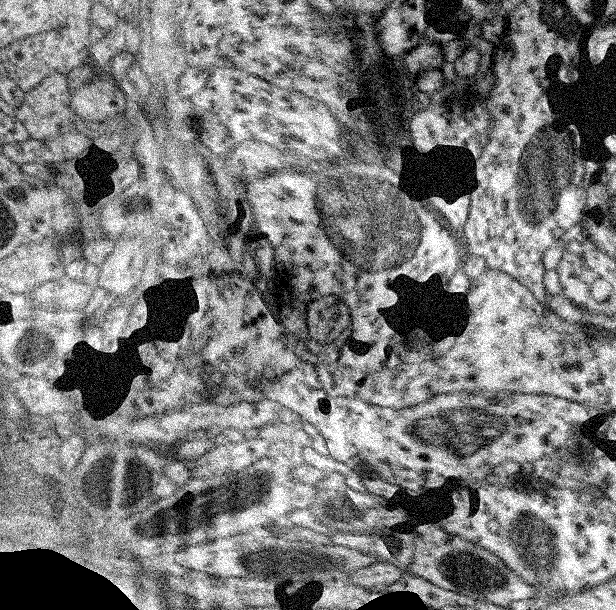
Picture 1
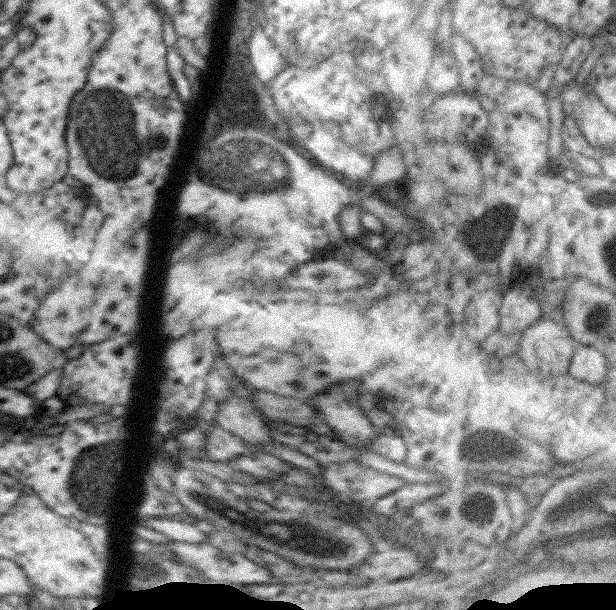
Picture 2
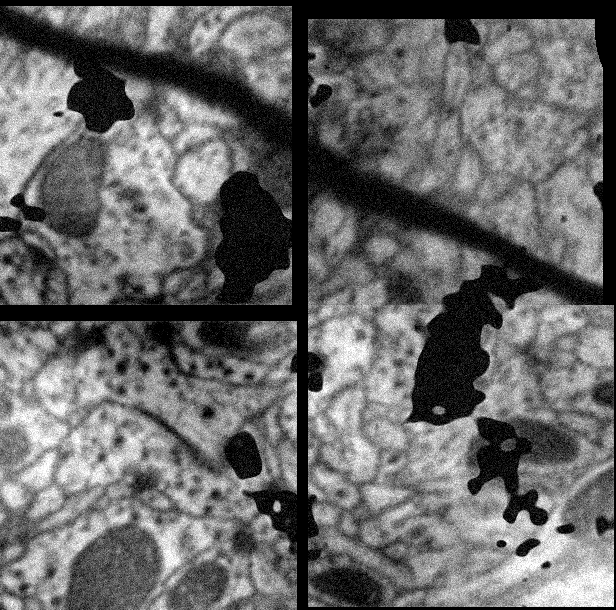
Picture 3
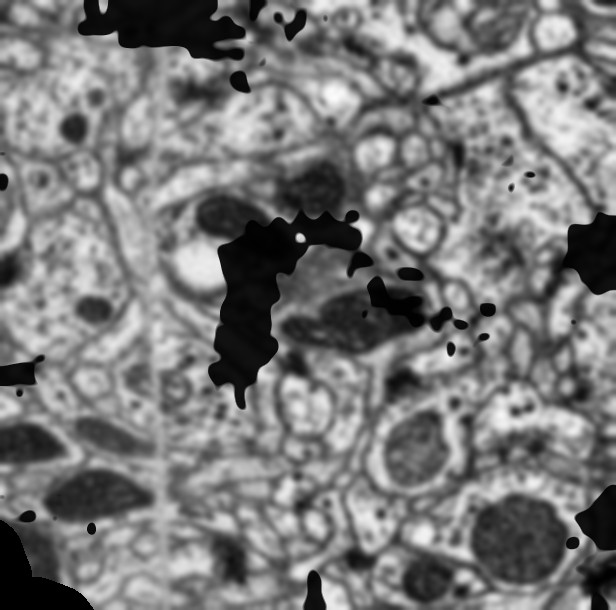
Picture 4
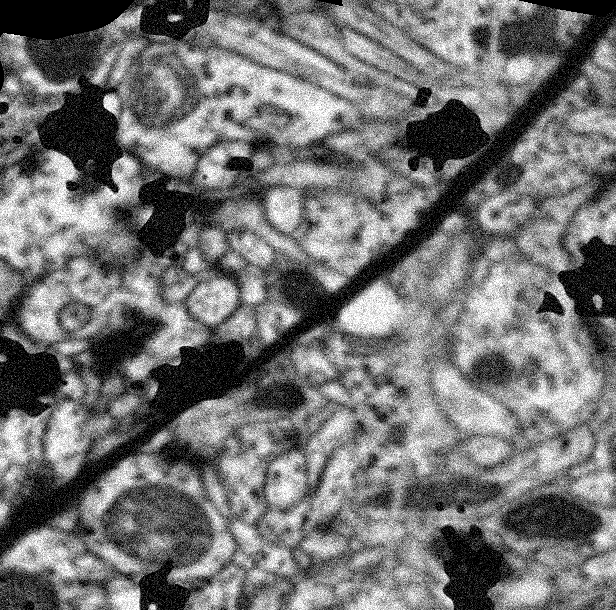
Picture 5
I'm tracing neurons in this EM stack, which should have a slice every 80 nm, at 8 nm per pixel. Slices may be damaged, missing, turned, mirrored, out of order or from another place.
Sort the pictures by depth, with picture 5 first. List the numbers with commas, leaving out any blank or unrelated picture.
5, 4, 3, 2, 1

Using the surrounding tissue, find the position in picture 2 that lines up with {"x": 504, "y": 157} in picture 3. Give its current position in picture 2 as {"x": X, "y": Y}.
{"x": 506, "y": 63}

